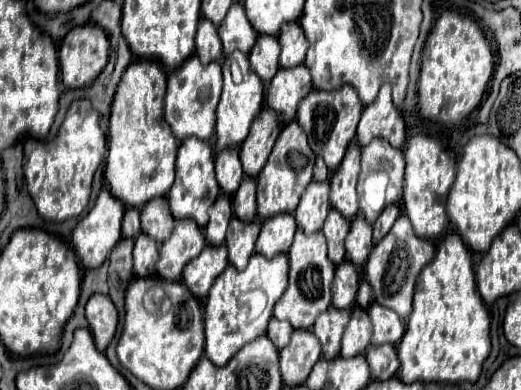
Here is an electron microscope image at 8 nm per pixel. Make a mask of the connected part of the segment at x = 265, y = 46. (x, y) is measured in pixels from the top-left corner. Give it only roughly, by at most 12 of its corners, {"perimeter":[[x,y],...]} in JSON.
{"perimeter":[[261,34],[249,52],[251,68],[269,82],[279,70],[279,42]]}

